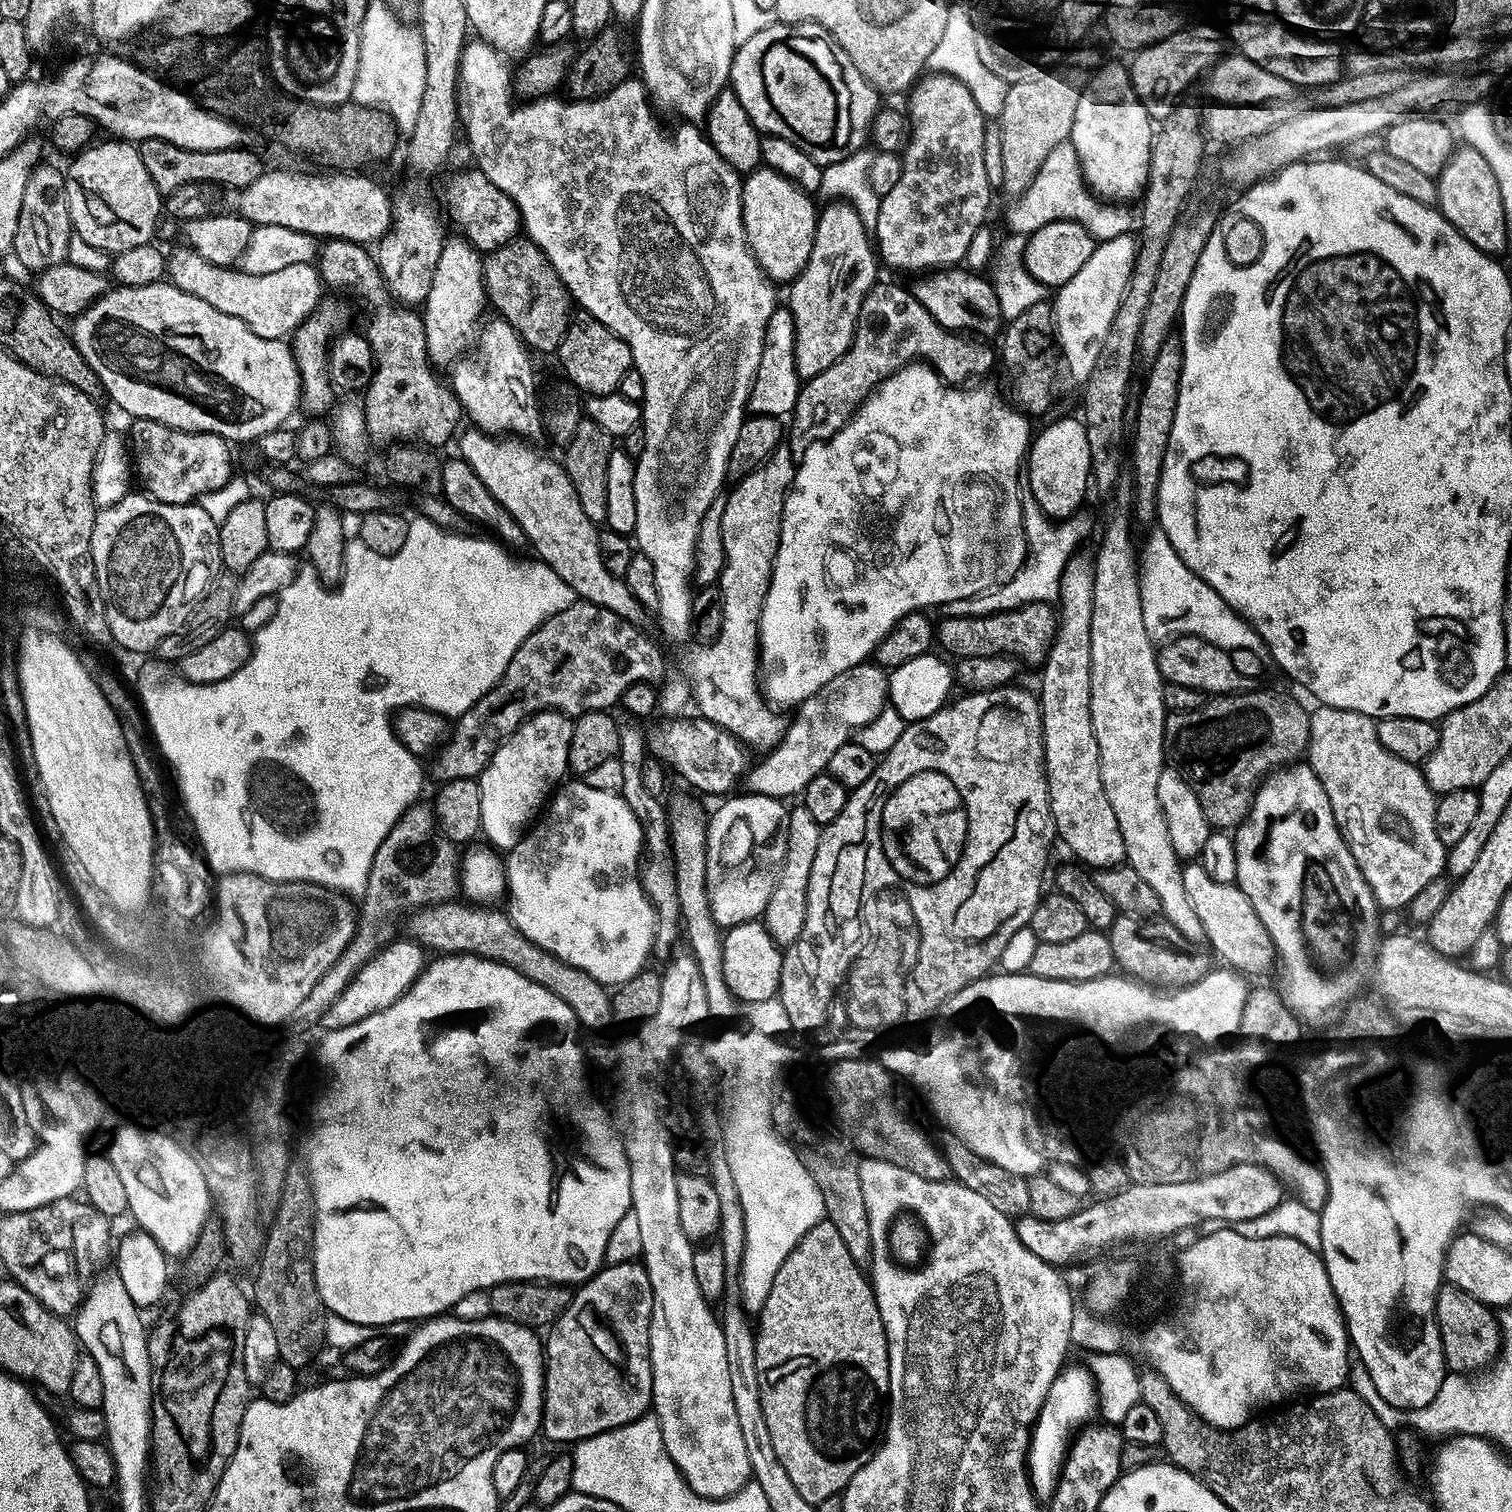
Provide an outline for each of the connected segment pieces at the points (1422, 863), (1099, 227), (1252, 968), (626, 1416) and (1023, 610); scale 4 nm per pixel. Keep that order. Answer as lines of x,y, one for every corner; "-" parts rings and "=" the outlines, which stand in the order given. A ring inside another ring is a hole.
1320,704
1316,709
1311,709
1306,763
1322,782
1326,798
1330,798
1330,810
1336,825
1344,835
1358,870
1362,870
1362,878
1366,878
1377,905
1381,909
1407,909
1414,894
1445,871
1446,847
1439,840
1436,825
1438,796
1426,782
1423,771
1417,765
1390,754
1390,750
1378,742
1373,717
1329,704
=
1070,142
1054,146
1042,162
1038,174
1026,186
1026,190
1011,201
1008,208
1009,233
1029,234
1055,220
1076,220
1084,227
1096,242
1127,236
1133,231
1134,216
1127,212
1127,207
1105,202
1085,184
1080,170
1078,154
=
1198,862
1185,863
1183,869
1186,896
1190,898
1190,904
1202,922
1207,944
1224,959
1221,961
1242,974
1264,972
1274,964
1272,939
1266,926
1262,926
1258,914
1254,914
1250,898
1246,898
1246,894
1242,894
1242,890
1235,884
1214,882
1214,878
1210,878
=
622,1262
621,1265
607,1265
601,1267
595,1276
579,1285
571,1293
568,1308
552,1325
547,1329
548,1340
543,1341
544,1349
544,1419
542,1421
542,1436
548,1440
557,1440
560,1444
575,1445
577,1442
597,1436
603,1432
609,1432
611,1428
621,1428
632,1424
639,1416
645,1415
652,1406
652,1363
650,1362
650,1322
652,1321
652,1287
648,1271
643,1263
=
1049,601
1029,602
984,616
945,615
943,619
941,624
935,625
934,640
937,645
941,644
949,652
947,653
949,657
1008,654
1018,658
1025,665
1028,663
1036,667
1043,665
1048,656
1058,623
1055,607

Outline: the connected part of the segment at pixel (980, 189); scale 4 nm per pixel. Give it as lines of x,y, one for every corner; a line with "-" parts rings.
935,72
921,75
914,87
907,93
908,108
906,107
906,120
910,125
910,135
902,148
903,168
901,178
894,188
885,196
880,197
880,209
878,210
877,226
874,231
874,240
878,245
878,256
892,268
900,272
916,272
912,274
927,274
938,268
950,268
967,261
970,242
979,228
985,227
984,219
988,216
988,207
992,204
994,189
986,178
986,162
982,162
982,146
984,145
984,130
986,127
985,114
975,104
974,96
959,78
948,76
944,72

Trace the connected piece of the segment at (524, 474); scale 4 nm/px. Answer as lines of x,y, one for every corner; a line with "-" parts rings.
475,426
469,427
469,429
469,432
461,431
458,436
458,441
460,440
459,459
466,461
472,467
474,474
478,474
478,478
482,478
482,482
490,490
490,494
494,494
496,501
502,506
506,506
506,510
514,518
514,522
518,522
518,526
522,526
524,539
530,548
532,544
533,550
540,555
537,557
543,563
548,564
550,570
554,570
558,574
558,578
562,578
562,582
566,582
566,586
573,588
580,600
602,606
606,610
618,614
618,618
628,620
637,626
643,625
646,609
638,602
638,598
634,598
634,594
630,594
623,578
610,574
610,570
606,570
606,566
602,563
598,526
594,522
590,522
590,518
586,518
586,513
582,510
582,502
578,502
578,494
574,494
574,486
564,473
563,463
556,461
555,464
550,457
543,456
536,449
535,443
523,438
497,438
495,435
480,431

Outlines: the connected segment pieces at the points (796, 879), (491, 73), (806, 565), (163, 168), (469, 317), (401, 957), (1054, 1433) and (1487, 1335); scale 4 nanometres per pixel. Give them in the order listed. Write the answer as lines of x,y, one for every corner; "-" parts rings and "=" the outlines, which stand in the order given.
803,806
794,807
788,814
788,841
786,842
786,858
782,866
782,874
774,886
774,894
770,902
766,902
766,910
762,917
764,929
774,938
780,949
791,946
802,934
802,926
806,926
806,892
814,882
812,871
818,868
816,859
822,847
822,827
=
472,38
467,41
464,46
464,53
461,54
460,64
460,79
459,79
459,99
466,105
462,112
463,123
468,123
468,146
472,150
472,156
476,159
475,167
482,174
486,174
486,178
490,178
490,182
494,182
494,186
498,186
498,190
502,190
502,194
506,194
515,202
520,211
520,223
523,231
526,233
527,239
532,240
540,249
542,254
546,254
546,258
550,262
550,266
554,266
554,270
558,274
558,278
562,278
562,282
568,288
568,292
572,295
573,301
583,311
588,312
594,318
598,318
598,322
602,322
610,330
614,330
614,334
618,334
618,338
622,338
622,342
626,342
626,346
630,346
630,354
632,355
632,367
638,374
642,374
642,386
644,387
644,399
642,401
642,427
644,429
644,445
642,446
642,454
635,457
636,462
636,477
634,478
634,502
638,502
638,522
636,523
636,531
634,533
634,544
638,549
639,555
650,558
650,564
654,566
654,580
658,582
658,602
660,607
658,615
660,615
660,624
664,627
664,632
668,636
673,636
674,639
680,640
684,635
693,631
694,625
692,622
692,597
694,595
694,587
692,588
692,571
696,568
696,543
700,540
700,527
704,524
704,519
708,516
708,511
712,508
712,503
721,495
720,487
726,484
728,474
728,463
730,462
730,450
734,450
734,442
738,439
738,430
742,430
742,422
746,419
748,412
748,399
750,398
750,390
754,386
754,378
758,374
758,364
762,362
762,346
766,338
766,326
770,322
770,318
775,314
778,301
776,301
777,285
765,276
764,271
758,266
758,262
754,258
754,254
750,250
750,246
746,242
746,230
742,222
742,183
741,173
735,172
730,166
730,162
726,162
726,158
722,158
722,154
718,154
718,150
714,150
714,146
709,142
707,135
703,131
700,132
695,123
681,123
681,128
677,130
673,136
667,136
662,129
656,125
656,116
652,113
653,105
650,103
649,97
646,95
646,89
643,79
629,78
615,88
610,90
605,96
595,96
593,100
574,100
571,98
563,98
564,100
555,100
555,95
541,96
539,98
529,99
524,104
512,104
512,96
514,97
514,68
510,65
509,57
487,40
=
910,363
876,385
840,431
832,433
822,442
809,444
804,449
796,465
792,488
784,500
778,554
774,558
770,586
760,615
762,692
769,705
780,710
795,709
803,700
810,698
810,694
822,690
822,686
826,686
830,678
838,678
838,674
865,663
875,653
876,647
896,629
896,623
911,612
929,610
935,604
947,606
958,599
970,600
972,596
979,594
976,580
972,580
968,572
940,572
940,532
936,532
936,524
932,524
932,504
924,500
924,496
932,496
932,492
924,492
924,480
920,480
920,488
912,492
912,480
908,480
908,476
916,476
916,472
964,472
964,476
972,472
972,476
1000,476
1000,480
1004,480
1004,476
1012,476
1012,488
1021,488
1018,484
1018,470
1029,453
1030,441
1034,436
1031,424
1033,421
1019,407
1013,406
1007,399
1004,401
994,389
972,387
976,386
947,384
931,364
=
142,140
138,147
142,154
142,162
146,166
146,171
150,173
150,178
154,186
161,194
167,194
178,190
187,184
199,184
201,186
212,186
208,184
225,184
228,188
243,190
250,186
250,182
258,182
258,178
266,170
266,164
260,161
260,156
256,152
251,152
251,147
231,148
230,150
210,150
209,152
199,152
198,150
182,150
182,146
174,146
165,140
=
463,238
445,239
441,258
434,270
429,296
422,303
428,357
433,365
451,365
475,345
482,327
480,315
486,309
484,290
484,261
=
411,938
399,940
381,947
375,958
366,966
362,966
360,973
348,983
346,990
342,990
342,994
332,1003
332,1008
324,1019
325,1029
363,1025
375,1012
386,1010
391,1004
398,1002
398,998
406,994
406,990
410,990
410,986
424,971
426,952
=
1065,1367
1050,1386
1040,1416
1030,1429
1026,1467
1032,1491
1037,1497
1051,1497
1052,1491
1056,1489
1056,1481
1060,1479
1060,1470
1064,1467
1064,1457
1074,1433
1085,1427
1097,1412
1096,1384
1087,1367
=
1445,1283
1436,1295
1436,1325
1444,1347
1444,1363
1449,1373
1476,1374
1487,1369
1501,1350
1497,1313
1478,1298

